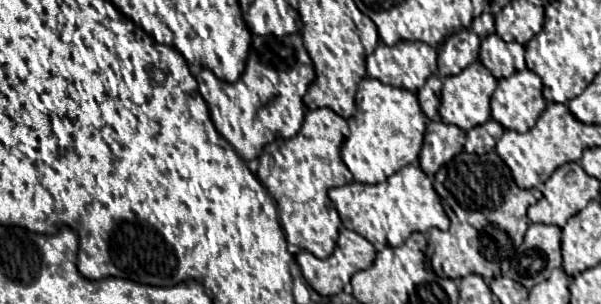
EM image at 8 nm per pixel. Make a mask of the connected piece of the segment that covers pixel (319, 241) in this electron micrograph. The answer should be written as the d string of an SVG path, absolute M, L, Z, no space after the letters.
M333 109L307 111L301 131L291 139L275 139L265 145L259 155L259 181L267 187L277 203L281 227L289 243L325 259L333 253L341 219L327 197L327 189L353 181L351 171L343 163L339 149L349 127Z

